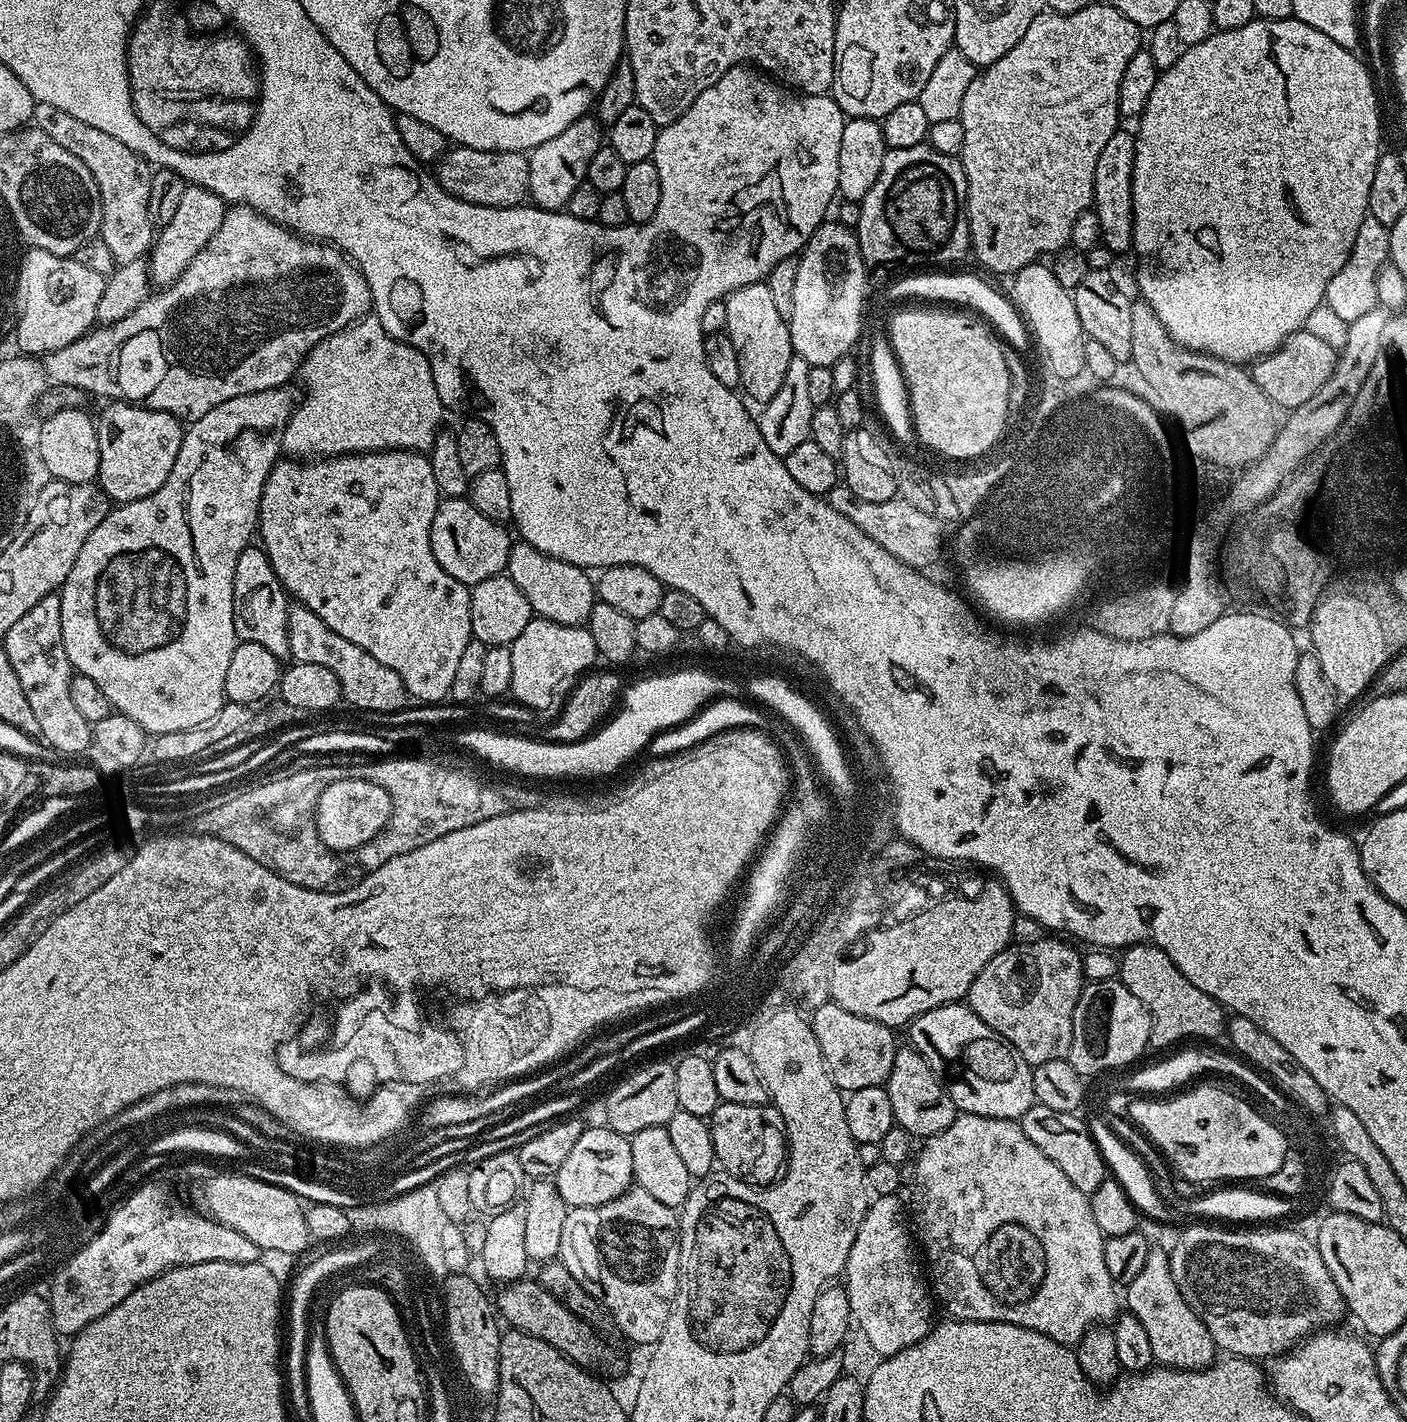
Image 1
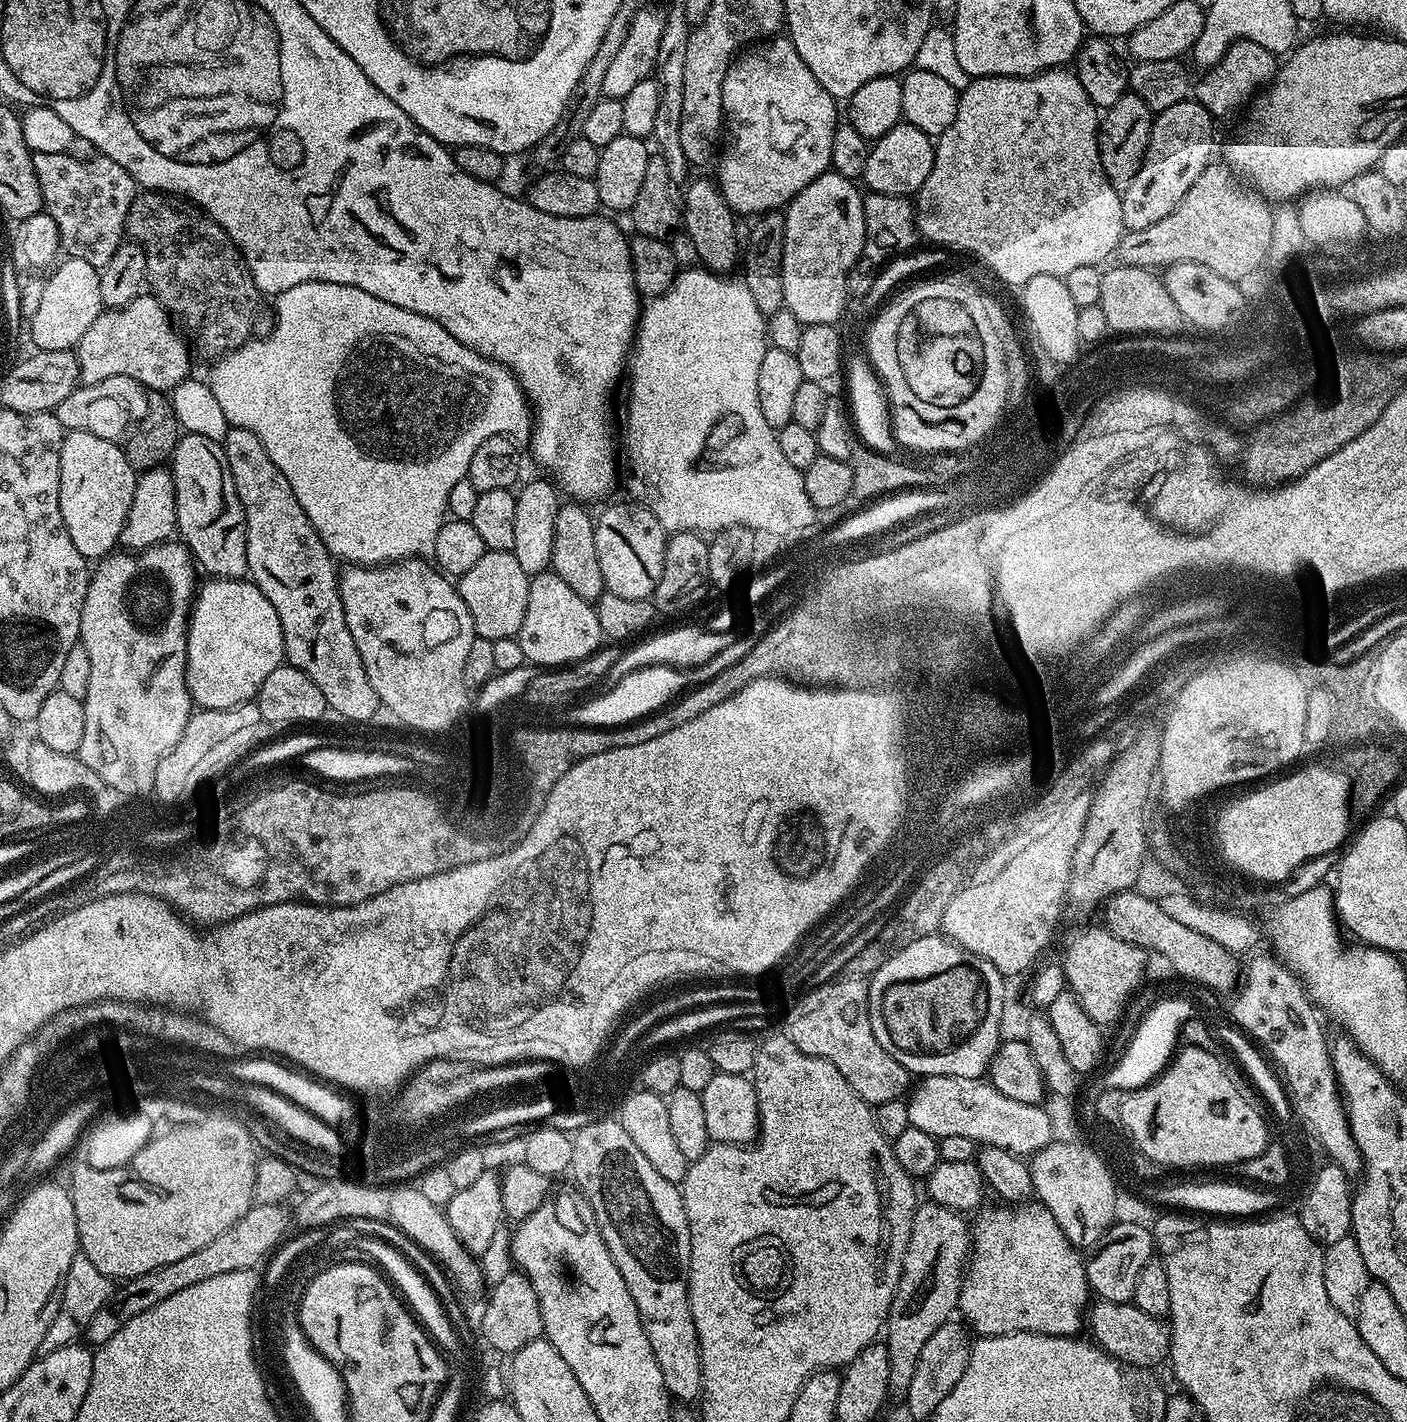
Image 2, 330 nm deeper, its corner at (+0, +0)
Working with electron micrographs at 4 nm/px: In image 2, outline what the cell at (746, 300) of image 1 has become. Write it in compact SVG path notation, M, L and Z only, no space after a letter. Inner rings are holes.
M689 179L682 192L682 228L694 244L695 259L709 272L728 274L735 264L737 267L742 256L742 240L736 237L736 220L737 213L720 193L715 179Z

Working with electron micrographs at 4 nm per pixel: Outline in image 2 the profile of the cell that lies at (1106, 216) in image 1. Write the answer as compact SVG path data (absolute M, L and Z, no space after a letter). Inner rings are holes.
M1195 98L1178 102L1170 106L1170 110L1155 113L1142 166L1138 174L1134 174L1134 182L1126 186L1120 198L1122 222L1127 231L1146 230L1146 226L1154 226L1154 222L1166 218L1166 214L1182 202L1182 194L1194 186L1198 174L1213 163L1212 124L1213 116Z

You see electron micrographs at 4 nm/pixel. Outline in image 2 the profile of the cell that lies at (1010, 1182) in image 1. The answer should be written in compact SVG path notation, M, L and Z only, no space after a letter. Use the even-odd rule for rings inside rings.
M1024 1202L1019 1206L1013 1207L1011 1211L1012 1213L1008 1217L992 1216L989 1218L988 1224L984 1220L980 1220L977 1224L974 1224L972 1251L966 1261L964 1279L960 1281L959 1315L966 1321L967 1327L980 1338L985 1336L1005 1336L1006 1334L1014 1334L1015 1332L1033 1332L1034 1334L1042 1334L1043 1336L1075 1337L1079 1333L1076 1331L1080 1327L1081 1329L1085 1327L1086 1309L1090 1304L1090 1299L1088 1300L1088 1296L1090 1297L1088 1275L1084 1269L1086 1260L1082 1255L1081 1249L1075 1248L1068 1241L1066 1234L1058 1226L1058 1222L1054 1222L1054 1214L1050 1214L1050 1210L1045 1208L1043 1204L1039 1202Z

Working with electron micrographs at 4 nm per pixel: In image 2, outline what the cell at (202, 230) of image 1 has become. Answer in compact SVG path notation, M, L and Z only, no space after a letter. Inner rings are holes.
M141 294L135 296L124 308L101 311L100 316L94 318L90 330L82 334L74 349L80 367L79 383L97 384L106 382L106 378L125 376L137 380L148 392L168 394L174 386L189 379L188 348L190 352L189 341L181 335L171 315L157 302L156 297L151 294Z

